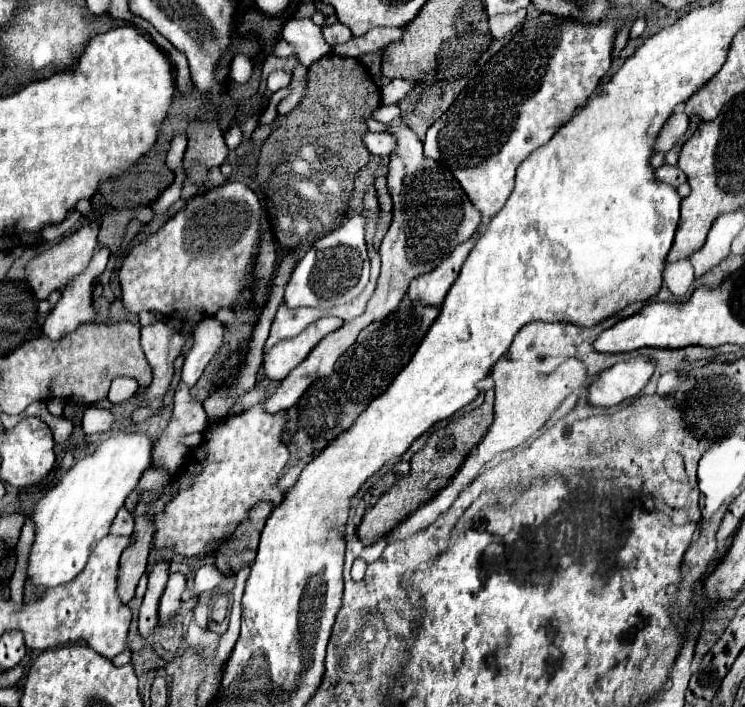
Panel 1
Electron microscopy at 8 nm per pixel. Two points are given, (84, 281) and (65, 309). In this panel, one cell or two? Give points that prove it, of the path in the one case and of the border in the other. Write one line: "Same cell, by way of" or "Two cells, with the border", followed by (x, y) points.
Same cell, by way of (76, 295)

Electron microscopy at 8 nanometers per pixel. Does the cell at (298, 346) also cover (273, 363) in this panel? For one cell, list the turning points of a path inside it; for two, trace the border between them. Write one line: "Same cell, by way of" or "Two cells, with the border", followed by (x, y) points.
Same cell, by way of (286, 356)

